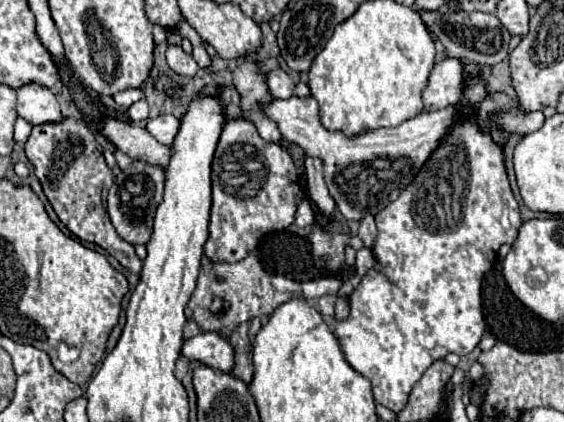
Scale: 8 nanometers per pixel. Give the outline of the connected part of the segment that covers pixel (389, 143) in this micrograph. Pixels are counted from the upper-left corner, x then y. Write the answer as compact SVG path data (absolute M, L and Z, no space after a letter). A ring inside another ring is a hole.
M313 97L275 99L265 107L267 115L277 123L283 139L299 145L307 155L321 157L325 167L325 181L345 219L361 221L365 215L377 215L387 203L395 201L399 193L413 181L419 167L429 159L431 151L439 145L439 139L451 127L455 107L443 111L421 113L409 121L403 121L391 129L369 129L359 135L347 137L343 131L327 131L321 125L319 105ZM341 175L341 181L337 177Z

